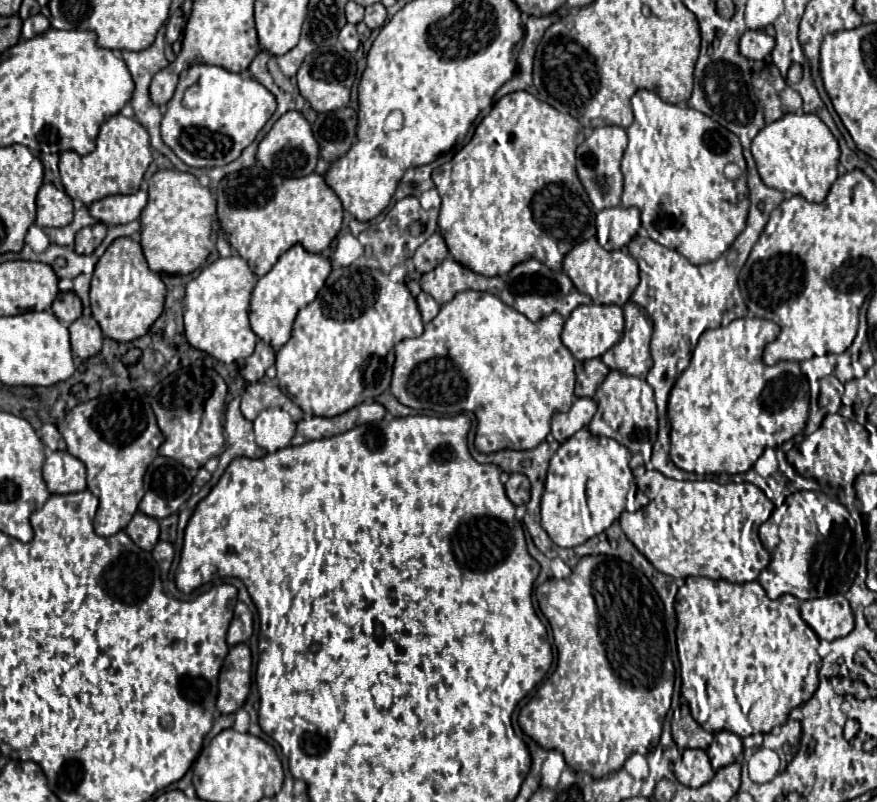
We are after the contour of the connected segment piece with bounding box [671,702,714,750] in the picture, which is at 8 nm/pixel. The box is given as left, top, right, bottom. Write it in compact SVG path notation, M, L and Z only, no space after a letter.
M678 702L678 708L673 712L671 731L678 748L680 750L686 748L706 750L710 746L710 742L714 740L714 736L708 734L706 730L702 730L702 726L698 726L698 722L694 722L694 718L688 712L688 706Z

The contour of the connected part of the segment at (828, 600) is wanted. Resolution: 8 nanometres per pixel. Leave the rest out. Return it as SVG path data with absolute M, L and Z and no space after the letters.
M842 594L802 602L800 614L820 640L836 640L854 630L854 614Z

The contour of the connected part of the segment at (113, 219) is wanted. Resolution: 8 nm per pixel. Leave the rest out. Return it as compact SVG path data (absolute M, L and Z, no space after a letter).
M138 190L128 196L106 196L88 206L90 216L104 224L128 224L136 220L146 206L146 192Z

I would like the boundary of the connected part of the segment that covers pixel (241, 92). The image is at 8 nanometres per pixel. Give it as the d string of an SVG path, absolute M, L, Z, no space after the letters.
M198 64L180 74L174 98L162 118L164 144L192 168L216 168L234 162L276 110L274 96L254 78L242 78L220 66Z

